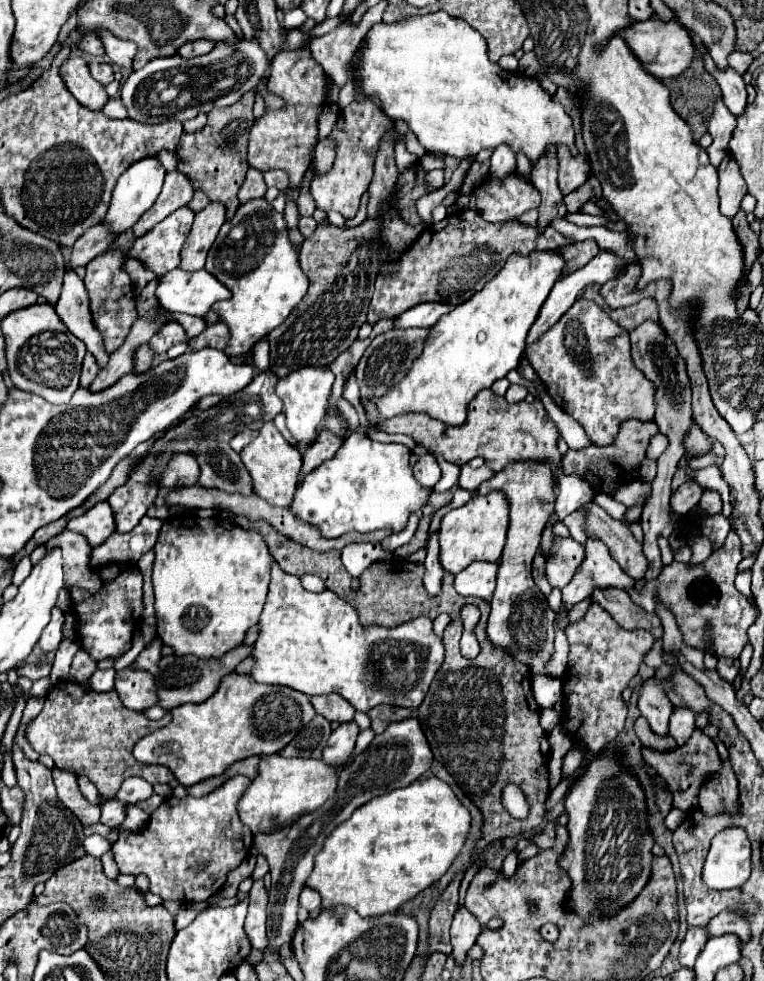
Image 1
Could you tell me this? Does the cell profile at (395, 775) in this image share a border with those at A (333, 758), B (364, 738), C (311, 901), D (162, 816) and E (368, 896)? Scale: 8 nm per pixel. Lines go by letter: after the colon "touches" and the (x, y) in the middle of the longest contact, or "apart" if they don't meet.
A: touches (347, 763)
B: touches (367, 747)
C: touches (299, 897)
D: touches (251, 844)
E: touches (349, 817)

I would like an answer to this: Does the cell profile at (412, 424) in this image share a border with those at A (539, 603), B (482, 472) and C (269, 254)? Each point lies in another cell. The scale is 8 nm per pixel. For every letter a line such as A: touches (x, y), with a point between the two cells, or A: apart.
A: touches (532, 462)
B: touches (490, 468)
C: apart

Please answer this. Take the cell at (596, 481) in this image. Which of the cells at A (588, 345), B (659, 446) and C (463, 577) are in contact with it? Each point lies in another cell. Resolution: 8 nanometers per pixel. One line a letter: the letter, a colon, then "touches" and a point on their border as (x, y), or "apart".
A: touches (620, 426)
B: touches (648, 444)
C: apart

